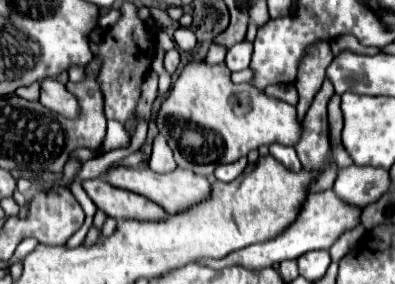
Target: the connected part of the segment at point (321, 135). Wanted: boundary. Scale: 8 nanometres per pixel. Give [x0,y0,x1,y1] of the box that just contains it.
[294,80,336,192]

